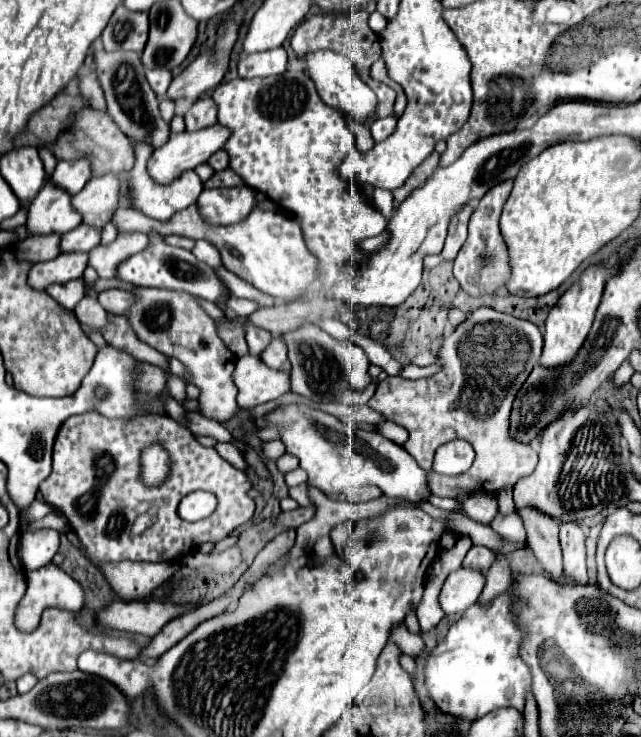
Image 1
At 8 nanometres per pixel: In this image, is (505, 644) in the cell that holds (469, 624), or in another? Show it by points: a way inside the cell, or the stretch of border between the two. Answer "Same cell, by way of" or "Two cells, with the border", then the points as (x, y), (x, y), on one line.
Same cell, by way of (481, 644)

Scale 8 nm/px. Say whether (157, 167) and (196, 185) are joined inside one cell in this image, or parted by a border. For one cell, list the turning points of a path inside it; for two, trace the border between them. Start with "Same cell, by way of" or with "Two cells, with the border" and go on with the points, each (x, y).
Two cells, with the border (154, 149), (154, 152), (148, 159), (146, 169), (155, 184), (166, 186), (177, 180), (185, 172), (194, 170)

